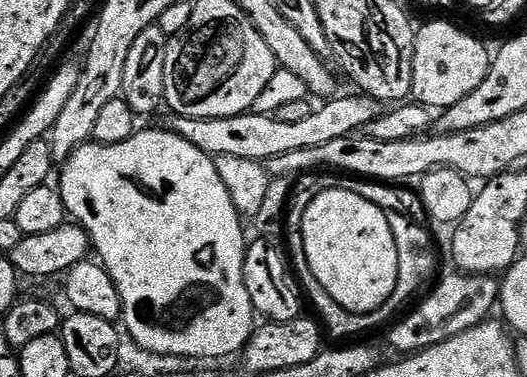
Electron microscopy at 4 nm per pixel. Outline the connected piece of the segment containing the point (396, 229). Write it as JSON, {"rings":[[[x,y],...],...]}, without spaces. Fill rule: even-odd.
{"rings":[[[387,212],[387,219],[389,220],[389,232],[393,232],[397,244],[397,284],[393,288],[390,300],[384,306],[378,306],[377,309],[372,310],[370,314],[356,316],[352,310],[335,306],[333,310],[335,334],[339,337],[336,339],[354,339],[351,338],[354,334],[367,334],[370,330],[377,329],[386,318],[394,319],[400,313],[398,310],[418,292],[419,285],[435,270],[435,238],[426,230],[428,227],[422,222],[409,220],[409,216],[401,212]]]}

